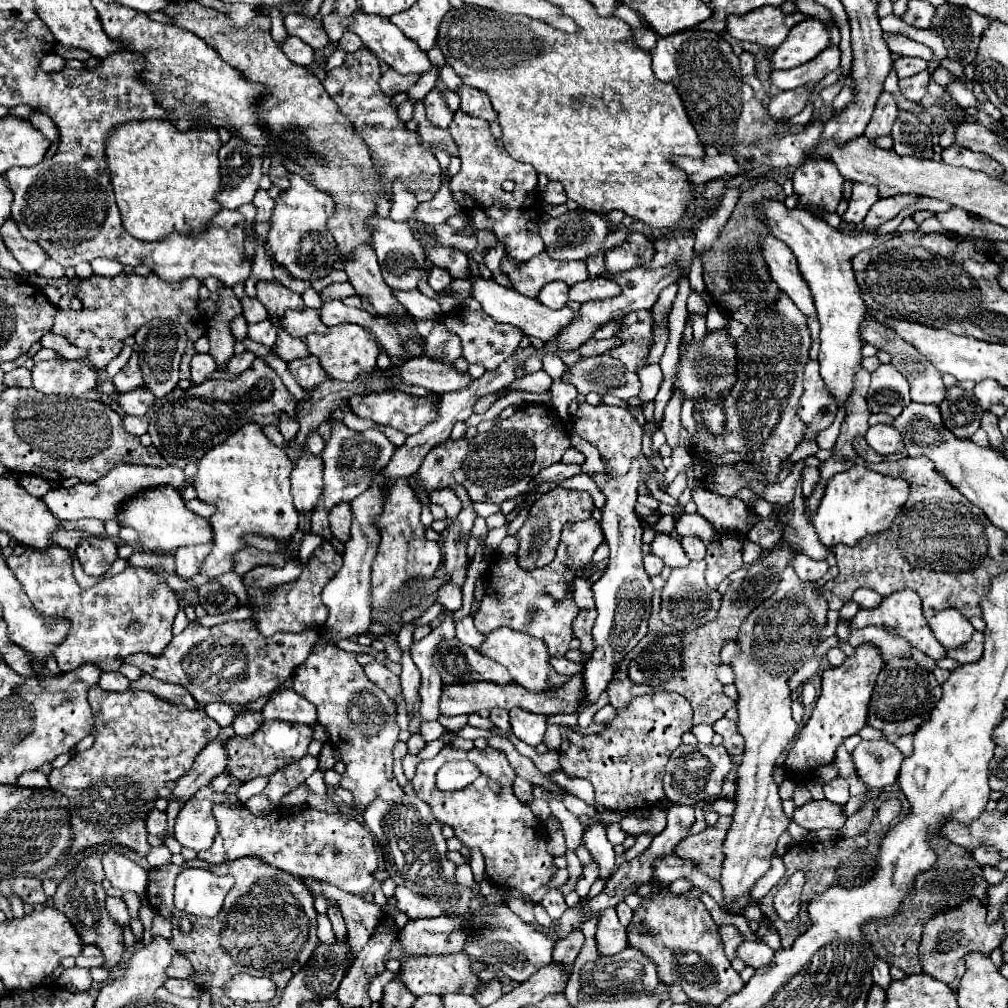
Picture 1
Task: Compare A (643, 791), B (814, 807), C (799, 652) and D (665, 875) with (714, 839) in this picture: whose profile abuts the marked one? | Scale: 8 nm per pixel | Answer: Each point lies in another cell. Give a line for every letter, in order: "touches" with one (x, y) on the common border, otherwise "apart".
A: apart
B: apart
C: touches (723, 848)
D: touches (687, 860)

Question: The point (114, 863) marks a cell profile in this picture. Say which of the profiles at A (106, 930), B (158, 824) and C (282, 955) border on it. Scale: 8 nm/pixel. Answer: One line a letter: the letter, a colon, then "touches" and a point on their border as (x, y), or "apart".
A: touches (102, 867)
B: apart
C: touches (147, 882)

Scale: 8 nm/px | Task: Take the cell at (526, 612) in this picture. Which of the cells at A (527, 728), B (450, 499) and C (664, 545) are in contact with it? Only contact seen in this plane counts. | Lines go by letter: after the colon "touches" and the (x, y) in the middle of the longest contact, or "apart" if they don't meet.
A: apart
B: apart
C: apart

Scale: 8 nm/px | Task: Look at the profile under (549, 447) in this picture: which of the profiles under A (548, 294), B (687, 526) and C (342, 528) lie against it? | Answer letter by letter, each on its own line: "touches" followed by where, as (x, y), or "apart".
A: apart
B: apart
C: apart

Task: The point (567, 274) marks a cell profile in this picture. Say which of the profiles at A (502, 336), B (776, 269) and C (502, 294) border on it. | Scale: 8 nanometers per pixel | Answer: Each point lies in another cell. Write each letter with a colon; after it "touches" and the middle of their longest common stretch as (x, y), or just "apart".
A: apart
B: apart
C: touches (523, 294)

